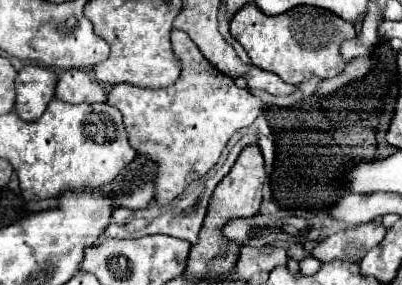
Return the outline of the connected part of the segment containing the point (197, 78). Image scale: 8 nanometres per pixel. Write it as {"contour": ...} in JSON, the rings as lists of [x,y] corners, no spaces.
{"contour":[[[173,28],[171,43],[173,43],[175,57],[181,63],[181,75],[171,87],[161,87],[161,89],[149,89],[147,87],[147,89],[143,89],[143,87],[131,85],[131,83],[119,83],[119,85],[113,85],[109,99],[107,99],[113,107],[117,107],[123,113],[123,123],[125,123],[125,131],[127,131],[131,147],[135,147],[137,153],[149,155],[159,165],[157,183],[155,183],[155,201],[159,205],[171,203],[175,197],[179,197],[185,191],[185,187],[191,181],[205,177],[209,173],[209,169],[217,165],[227,141],[239,129],[253,125],[253,121],[261,113],[265,113],[265,109],[267,109],[267,105],[261,97],[249,93],[249,89],[237,87],[231,77],[217,71],[201,55],[199,47],[191,41],[184,31]]]}

